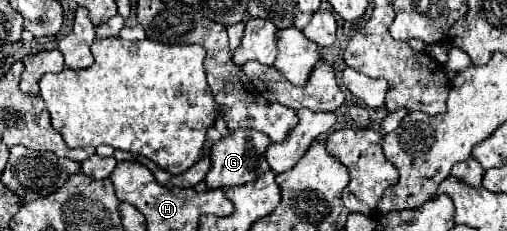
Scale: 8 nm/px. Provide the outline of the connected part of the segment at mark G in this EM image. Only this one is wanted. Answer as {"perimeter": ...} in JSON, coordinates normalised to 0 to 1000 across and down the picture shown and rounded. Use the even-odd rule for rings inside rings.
{"perimeter":[[[469,554],[469,571],[450,571],[438,606],[418,632],[414,693],[418,719],[406,753],[410,814],[450,814],[501,788],[509,762],[525,753],[533,719],[525,710],[525,641],[533,632],[533,597],[517,589],[517,571],[501,571],[497,554]]]}

